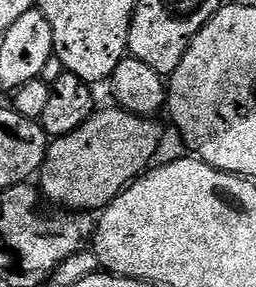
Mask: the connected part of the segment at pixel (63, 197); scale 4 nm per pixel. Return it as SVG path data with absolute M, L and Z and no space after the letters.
M118 106L96 110L85 123L48 143L47 156L37 176L42 195L67 210L102 210L136 176L147 171L159 144L159 132L146 115L136 115Z

